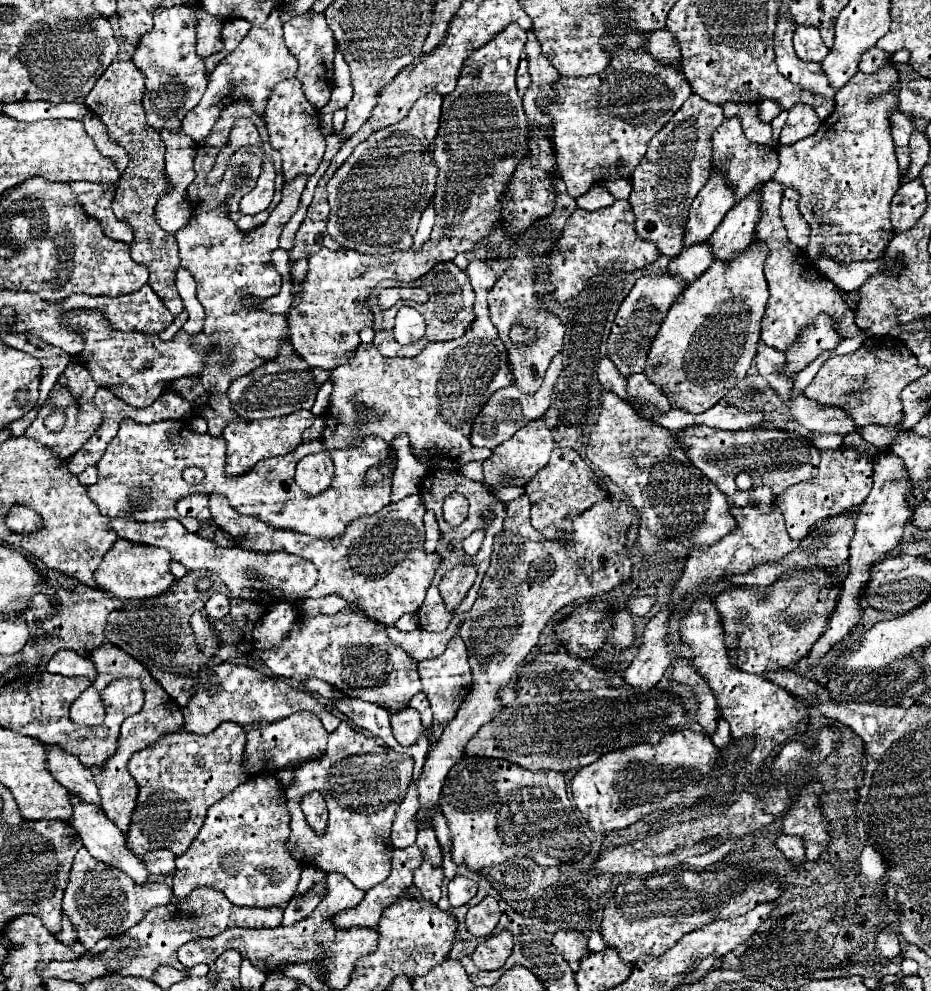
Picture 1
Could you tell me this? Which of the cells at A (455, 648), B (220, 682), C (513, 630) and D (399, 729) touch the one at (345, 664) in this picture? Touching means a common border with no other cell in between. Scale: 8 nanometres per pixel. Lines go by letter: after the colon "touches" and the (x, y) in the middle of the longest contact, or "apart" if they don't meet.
A: touches (419, 676)
B: touches (270, 673)
C: touches (399, 646)
D: touches (399, 709)

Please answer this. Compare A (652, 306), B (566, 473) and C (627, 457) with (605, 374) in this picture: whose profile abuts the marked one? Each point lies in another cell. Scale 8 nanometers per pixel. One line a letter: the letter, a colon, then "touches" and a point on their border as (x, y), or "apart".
A: touches (616, 367)
B: apart
C: touches (617, 395)

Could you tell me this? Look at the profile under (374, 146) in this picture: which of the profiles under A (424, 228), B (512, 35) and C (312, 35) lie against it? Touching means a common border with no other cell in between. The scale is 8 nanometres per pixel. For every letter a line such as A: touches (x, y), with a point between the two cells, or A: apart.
A: touches (418, 225)
B: touches (434, 150)
C: apart

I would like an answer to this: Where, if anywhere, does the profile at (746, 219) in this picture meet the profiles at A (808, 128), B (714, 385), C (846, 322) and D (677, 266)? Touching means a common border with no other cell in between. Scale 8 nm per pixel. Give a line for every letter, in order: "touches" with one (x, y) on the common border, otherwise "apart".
A: apart
B: touches (735, 257)
C: touches (760, 215)
D: touches (710, 251)

